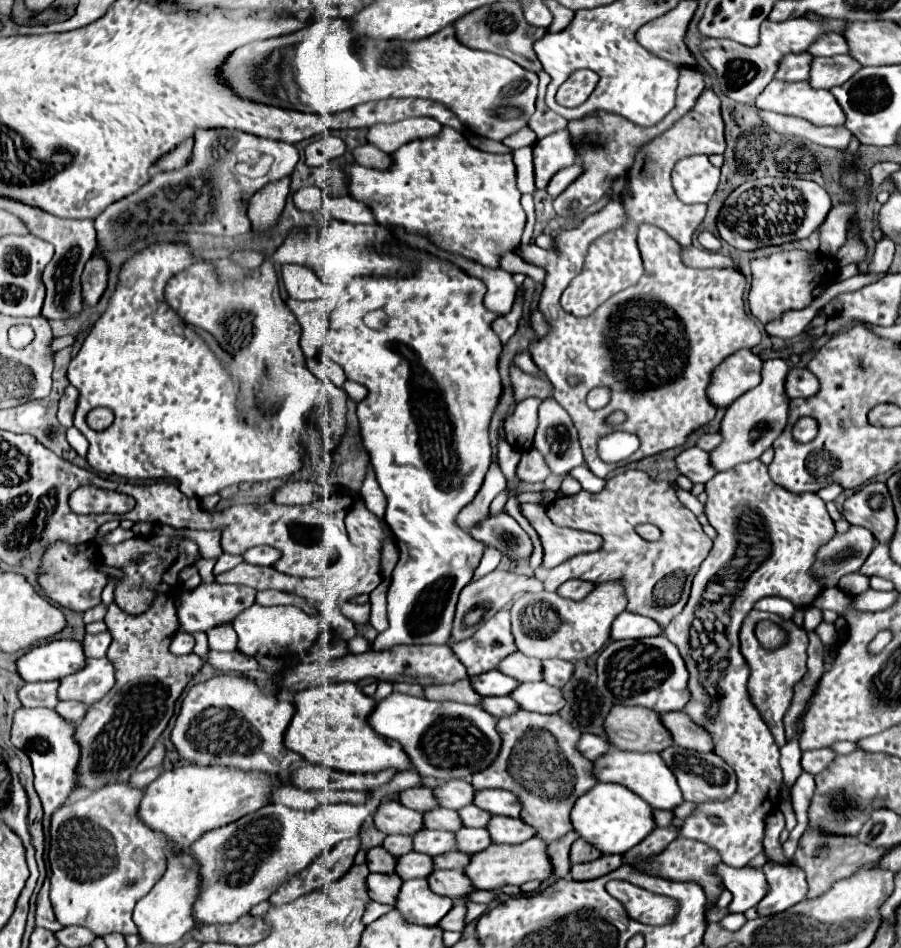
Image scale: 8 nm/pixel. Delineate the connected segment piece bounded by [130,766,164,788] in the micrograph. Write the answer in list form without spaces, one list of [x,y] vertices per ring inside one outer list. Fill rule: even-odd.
[[[156,766],[156,768],[144,770],[144,772],[134,772],[132,778],[130,778],[130,784],[136,786],[136,788],[146,788],[150,782],[154,782],[154,778],[160,776],[160,772],[164,772],[162,766]]]

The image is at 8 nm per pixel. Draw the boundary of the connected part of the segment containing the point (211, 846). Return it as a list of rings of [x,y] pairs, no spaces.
[[[404,770],[394,776],[392,782],[374,792],[366,804],[326,804],[316,810],[294,810],[284,804],[270,804],[252,812],[224,828],[202,834],[192,844],[192,854],[200,862],[202,894],[194,904],[194,918],[202,924],[226,924],[236,922],[248,914],[252,906],[268,900],[290,876],[304,870],[314,858],[336,846],[340,840],[352,838],[360,832],[360,826],[368,814],[380,806],[380,800],[390,792],[420,786],[416,770]]]

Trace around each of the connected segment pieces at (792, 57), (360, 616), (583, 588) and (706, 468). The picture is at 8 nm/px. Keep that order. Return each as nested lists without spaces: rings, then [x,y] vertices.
[[[800,52],[800,54],[788,54],[780,62],[780,68],[776,72],[776,78],[796,82],[796,80],[806,80],[810,74],[810,64],[812,64],[812,54]]]
[[[344,602],[340,605],[340,611],[345,617],[352,620],[355,625],[369,623],[370,603],[360,605]]]
[[[568,580],[564,582],[556,592],[562,596],[562,598],[570,598],[570,600],[584,600],[590,590],[594,588],[592,582],[584,582],[584,580]]]
[[[688,448],[676,458],[676,466],[680,474],[688,476],[694,484],[696,482],[708,482],[716,476],[716,468],[710,466],[710,454],[700,448]]]

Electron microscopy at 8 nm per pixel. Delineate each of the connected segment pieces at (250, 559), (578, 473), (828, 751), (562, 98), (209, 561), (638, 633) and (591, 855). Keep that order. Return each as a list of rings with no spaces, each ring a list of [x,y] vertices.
[[[254,546],[250,550],[246,550],[246,554],[242,556],[244,562],[248,564],[256,564],[256,566],[272,566],[278,558],[280,558],[280,552],[270,548],[270,546]]]
[[[586,464],[574,468],[570,474],[572,474],[572,476],[582,484],[582,488],[588,490],[588,492],[600,492],[600,490],[606,486],[606,480],[594,476]]]
[[[820,748],[820,750],[808,750],[802,754],[802,768],[806,772],[812,772],[814,776],[826,770],[826,766],[836,758],[836,752],[832,748]]]
[[[576,70],[560,86],[560,90],[556,94],[556,102],[562,106],[568,106],[568,108],[580,106],[588,100],[588,96],[596,88],[596,84],[598,84],[598,74],[594,74],[590,70]]]
[[[200,558],[194,566],[198,568],[200,576],[202,576],[202,582],[214,582],[214,576],[212,576],[212,566],[216,564],[216,558]]]
[[[624,610],[612,624],[612,640],[624,640],[624,638],[636,640],[656,634],[662,634],[662,628],[656,620],[642,614],[632,614],[628,610]]]
[[[578,838],[578,840],[574,842],[574,846],[572,846],[572,854],[570,854],[570,856],[572,856],[572,862],[578,864],[578,862],[592,862],[592,860],[600,858],[602,852],[596,850],[592,844],[584,842],[582,838]]]

